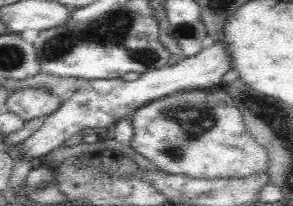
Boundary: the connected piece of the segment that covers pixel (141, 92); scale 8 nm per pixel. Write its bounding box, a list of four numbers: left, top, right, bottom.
[20,41,229,162]

